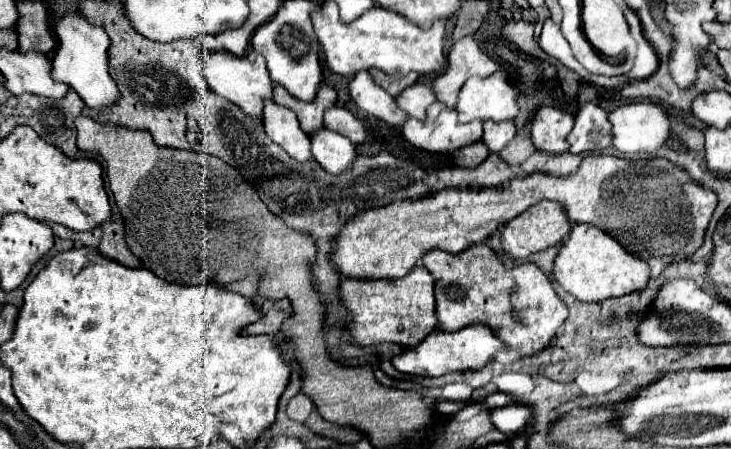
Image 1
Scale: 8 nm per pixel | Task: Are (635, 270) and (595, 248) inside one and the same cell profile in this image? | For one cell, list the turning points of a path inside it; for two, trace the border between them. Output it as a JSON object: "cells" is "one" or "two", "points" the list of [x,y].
{"cells":"one","points":[[618,257]]}

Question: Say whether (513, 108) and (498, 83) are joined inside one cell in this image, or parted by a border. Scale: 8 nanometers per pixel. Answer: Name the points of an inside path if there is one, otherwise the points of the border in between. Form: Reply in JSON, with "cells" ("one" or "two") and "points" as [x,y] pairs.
{"cells":"one","points":[[498,99]]}

